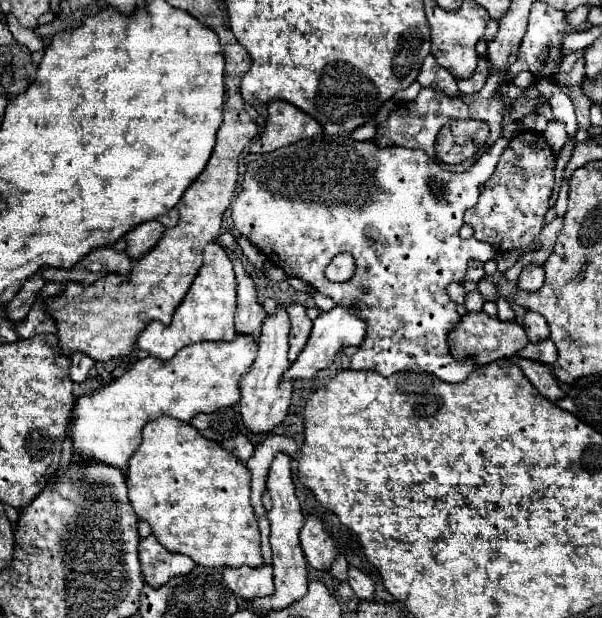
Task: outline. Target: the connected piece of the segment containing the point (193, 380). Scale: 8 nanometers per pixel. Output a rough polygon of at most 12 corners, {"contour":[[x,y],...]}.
{"contour":[[257,343],[139,359],[77,397],[73,455],[127,473],[145,423],[235,405]]}

